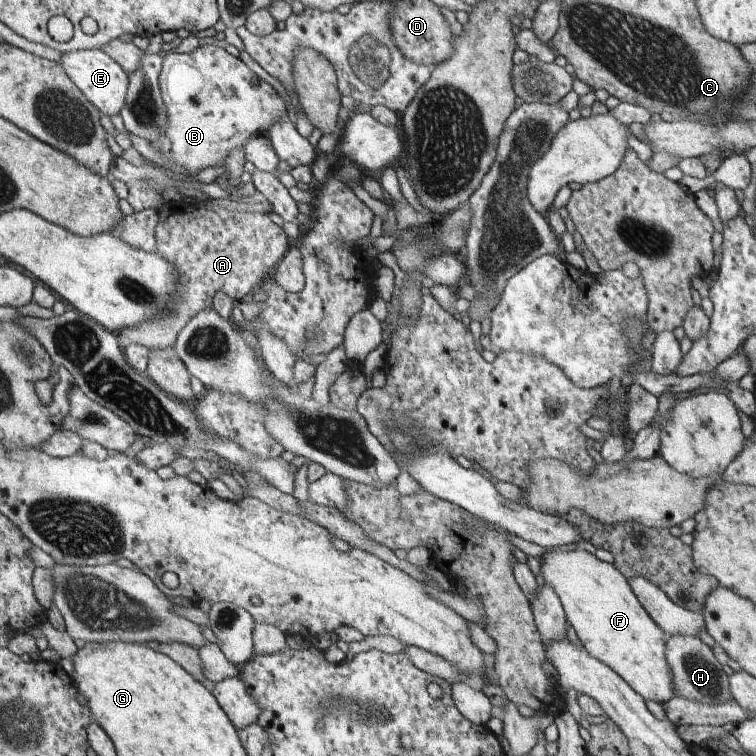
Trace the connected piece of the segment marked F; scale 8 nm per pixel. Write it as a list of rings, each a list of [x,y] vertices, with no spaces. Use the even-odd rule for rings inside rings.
[[[578,547],[570,552],[548,551],[540,558],[543,582],[551,585],[560,598],[565,618],[576,630],[578,638],[586,651],[610,666],[640,697],[647,701],[666,703],[676,695],[673,673],[666,659],[666,646],[670,636],[653,622],[646,613],[635,593],[628,585],[627,579],[612,564],[598,560],[594,554]]]

